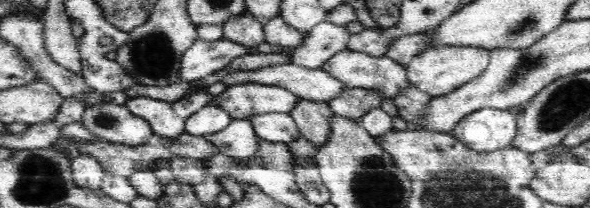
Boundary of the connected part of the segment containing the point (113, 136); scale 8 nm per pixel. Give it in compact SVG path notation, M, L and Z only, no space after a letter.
M110 102L85 109L81 124L99 140L128 146L144 144L153 135L145 119L133 115L124 105Z

